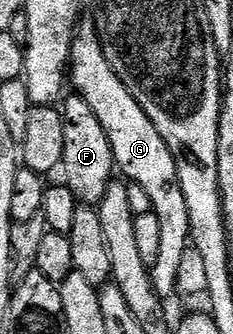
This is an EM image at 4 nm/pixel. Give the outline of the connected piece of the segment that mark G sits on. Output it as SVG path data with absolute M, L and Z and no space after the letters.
M75 37L70 45L70 65L68 78L73 89L84 100L88 100L88 108L96 112L96 120L100 120L104 132L108 136L108 144L112 144L115 167L123 179L140 184L144 192L148 192L150 209L160 220L160 256L149 267L150 283L158 297L166 300L177 291L176 272L180 270L180 259L191 245L190 221L188 220L188 204L184 204L184 192L178 183L176 160L164 144L164 136L156 132L156 124L148 120L144 108L124 88L120 76L112 72L108 60L104 60L104 52L100 48L97 37L82 39Z

